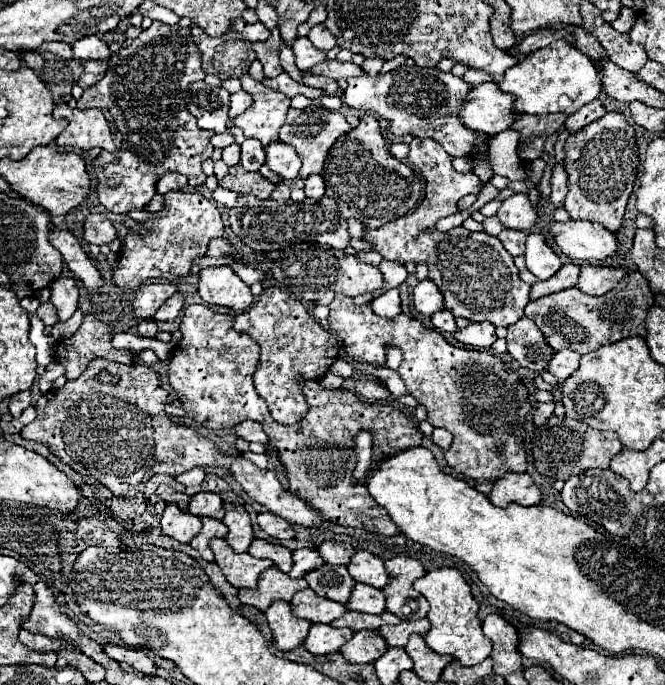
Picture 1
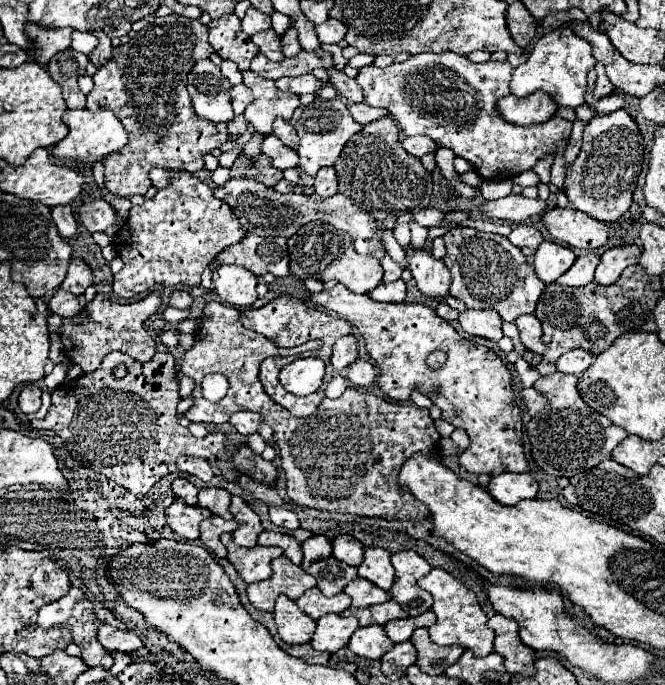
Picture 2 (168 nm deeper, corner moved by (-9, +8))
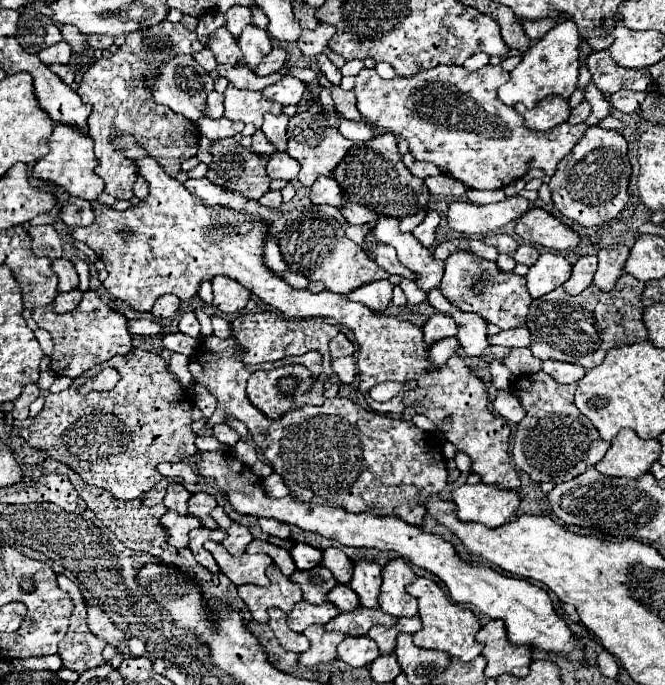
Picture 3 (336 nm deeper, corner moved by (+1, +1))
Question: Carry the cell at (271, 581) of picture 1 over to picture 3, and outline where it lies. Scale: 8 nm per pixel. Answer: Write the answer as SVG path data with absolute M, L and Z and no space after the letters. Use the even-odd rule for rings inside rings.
M274 563L266 569L266 575L270 579L268 587L258 585L238 587L240 599L246 603L254 621L258 623L266 623L266 609L278 607L284 613L288 613L298 601L302 601L302 589L294 581L284 577Z

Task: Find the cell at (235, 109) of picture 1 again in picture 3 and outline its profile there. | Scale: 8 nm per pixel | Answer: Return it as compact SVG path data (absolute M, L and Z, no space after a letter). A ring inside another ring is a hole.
M212 91L212 93L208 95L208 101L206 101L206 113L208 113L212 119L224 117L224 95L222 95L222 93Z

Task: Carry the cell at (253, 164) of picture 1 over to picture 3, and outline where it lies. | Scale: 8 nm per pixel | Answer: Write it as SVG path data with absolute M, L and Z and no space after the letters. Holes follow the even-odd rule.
M278 151L274 155L270 155L268 165L266 165L266 173L270 179L292 181L292 179L296 179L298 171L300 171L300 165L288 153L278 153Z

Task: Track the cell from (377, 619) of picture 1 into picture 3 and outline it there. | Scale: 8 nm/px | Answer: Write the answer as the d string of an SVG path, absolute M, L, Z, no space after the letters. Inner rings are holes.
M358 607L350 613L340 613L330 623L324 625L326 631L340 631L344 635L366 635L370 627L382 625L382 627L394 627L398 619L392 615L386 615L382 609L368 609Z

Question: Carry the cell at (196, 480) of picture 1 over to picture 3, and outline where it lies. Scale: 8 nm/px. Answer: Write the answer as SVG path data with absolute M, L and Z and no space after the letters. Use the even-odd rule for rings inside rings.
M160 463L158 465L158 471L164 475L164 477L178 477L186 483L198 483L198 475L196 471L188 465L188 463Z

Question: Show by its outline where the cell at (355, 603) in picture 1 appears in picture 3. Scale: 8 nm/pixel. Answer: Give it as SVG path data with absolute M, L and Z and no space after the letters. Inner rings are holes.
M336 585L328 593L328 601L334 603L340 611L354 611L360 605L358 603L358 595L348 585Z

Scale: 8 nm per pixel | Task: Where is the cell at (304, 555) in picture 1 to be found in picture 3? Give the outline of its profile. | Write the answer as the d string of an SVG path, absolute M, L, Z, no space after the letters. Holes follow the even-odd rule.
M296 543L294 549L290 551L290 555L292 555L298 569L312 569L322 559L322 551L312 545L306 545L306 543Z

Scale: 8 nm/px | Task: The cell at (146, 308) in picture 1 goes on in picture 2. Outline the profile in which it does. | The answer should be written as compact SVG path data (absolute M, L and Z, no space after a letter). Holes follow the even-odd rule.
M96 294L94 300L88 302L80 314L70 316L62 322L60 340L64 344L66 358L72 364L78 364L84 372L96 370L102 364L104 356L114 350L124 352L138 362L148 362L156 350L154 350L152 336L148 336L148 332L142 328L142 324L146 318L150 318L152 314L158 312L160 304L162 304L162 296L158 296L158 294L148 294L144 300L124 304L124 306L114 304L110 300L102 300L102 294Z

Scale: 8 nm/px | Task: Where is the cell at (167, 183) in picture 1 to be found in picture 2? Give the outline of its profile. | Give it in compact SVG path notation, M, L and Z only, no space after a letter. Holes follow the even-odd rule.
M152 168L148 178L152 180L152 186L156 188L166 188L170 184L170 174L166 168Z

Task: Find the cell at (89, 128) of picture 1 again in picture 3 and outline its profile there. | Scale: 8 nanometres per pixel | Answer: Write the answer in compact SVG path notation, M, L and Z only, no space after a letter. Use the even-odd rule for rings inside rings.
M56 125L52 135L50 135L48 145L50 145L50 153L46 157L42 157L40 161L36 161L32 175L64 187L72 197L94 201L102 193L104 183L94 173L94 167L98 165L98 159L94 155L94 143L90 139L90 135L86 135L84 131L78 131L78 127Z

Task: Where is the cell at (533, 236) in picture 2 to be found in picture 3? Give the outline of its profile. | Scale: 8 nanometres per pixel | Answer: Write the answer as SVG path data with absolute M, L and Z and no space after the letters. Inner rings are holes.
M528 243L528 245L518 245L518 251L514 251L514 261L516 263L524 263L524 265L530 265L530 263L534 263L536 259L538 259L538 249L536 249L536 245L532 245L532 243Z

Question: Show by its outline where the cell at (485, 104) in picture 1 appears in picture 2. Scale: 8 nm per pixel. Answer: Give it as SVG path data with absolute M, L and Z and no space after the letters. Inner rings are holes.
M534 92L528 98L518 98L514 94L508 94L504 100L500 100L498 108L508 122L518 126L542 124L550 120L558 110L552 96L544 92Z

